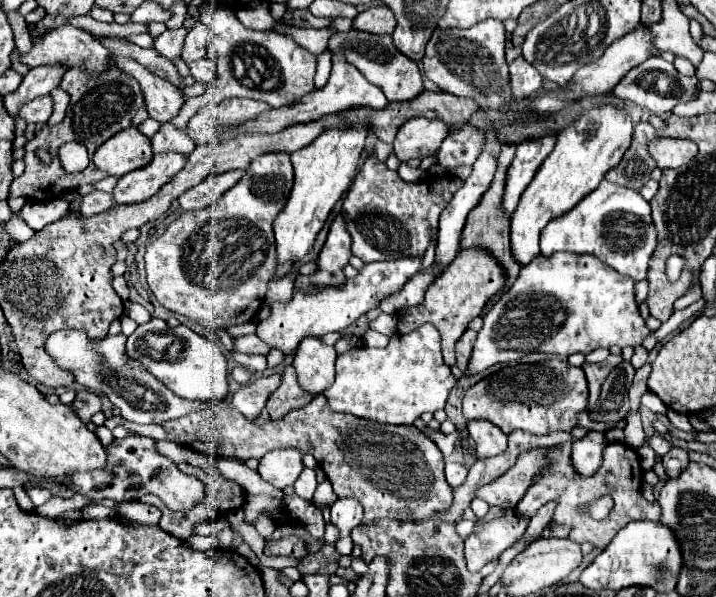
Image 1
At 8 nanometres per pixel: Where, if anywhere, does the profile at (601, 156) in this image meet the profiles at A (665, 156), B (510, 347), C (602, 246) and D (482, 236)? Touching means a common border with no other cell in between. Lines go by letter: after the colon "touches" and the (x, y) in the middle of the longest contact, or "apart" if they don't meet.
A: apart
B: touches (530, 260)
C: touches (565, 212)
D: touches (509, 245)

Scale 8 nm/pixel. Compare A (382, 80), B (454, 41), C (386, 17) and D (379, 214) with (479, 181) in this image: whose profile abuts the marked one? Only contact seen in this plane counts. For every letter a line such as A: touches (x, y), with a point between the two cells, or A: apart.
A: apart
B: apart
C: apart
D: touches (445, 207)

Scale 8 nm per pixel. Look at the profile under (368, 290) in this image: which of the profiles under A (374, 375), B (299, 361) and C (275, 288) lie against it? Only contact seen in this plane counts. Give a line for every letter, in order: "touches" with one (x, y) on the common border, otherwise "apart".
A: apart
B: touches (306, 338)
C: touches (284, 302)

